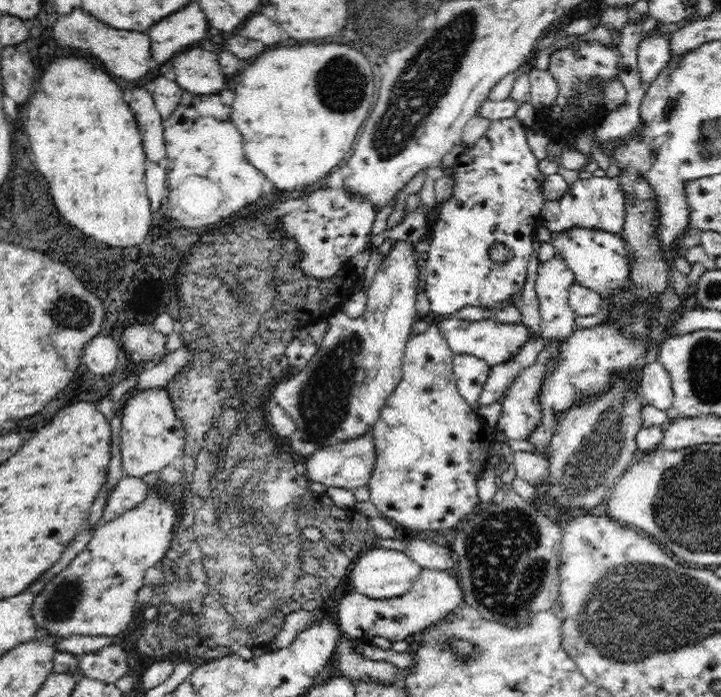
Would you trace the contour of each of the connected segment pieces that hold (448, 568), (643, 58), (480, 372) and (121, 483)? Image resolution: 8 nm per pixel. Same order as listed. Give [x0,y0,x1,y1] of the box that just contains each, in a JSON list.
[[406,540,457,578],[637,36,669,88],[453,354,490,406],[103,474,149,522]]

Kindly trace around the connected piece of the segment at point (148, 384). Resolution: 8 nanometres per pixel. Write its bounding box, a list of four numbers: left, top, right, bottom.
[121,346,193,404]

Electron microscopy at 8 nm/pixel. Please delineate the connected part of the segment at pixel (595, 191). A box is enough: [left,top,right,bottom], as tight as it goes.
[541,177,625,233]

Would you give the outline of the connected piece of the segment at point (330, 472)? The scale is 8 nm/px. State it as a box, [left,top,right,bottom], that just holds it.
[307,429,376,489]

